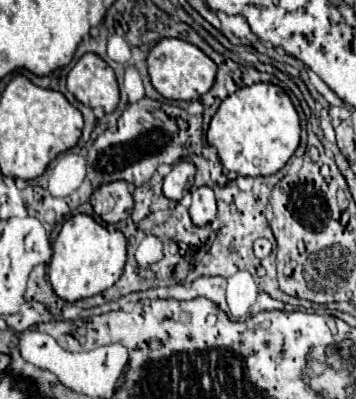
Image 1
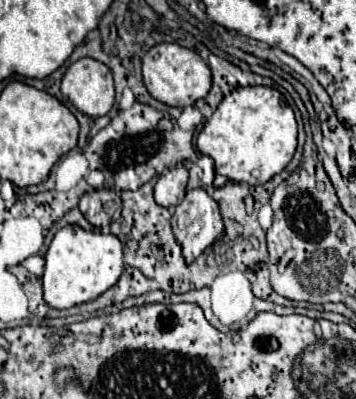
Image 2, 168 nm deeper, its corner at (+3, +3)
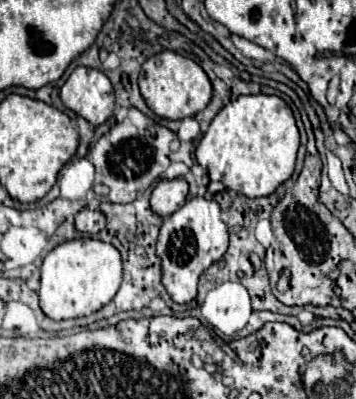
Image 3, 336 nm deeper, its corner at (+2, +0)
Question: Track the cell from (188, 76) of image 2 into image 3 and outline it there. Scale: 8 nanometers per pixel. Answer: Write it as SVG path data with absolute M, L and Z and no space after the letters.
M164 50L160 54L150 56L140 70L140 94L148 108L166 120L182 120L190 118L196 112L204 110L212 98L212 84L206 72L190 58L184 58L176 52Z

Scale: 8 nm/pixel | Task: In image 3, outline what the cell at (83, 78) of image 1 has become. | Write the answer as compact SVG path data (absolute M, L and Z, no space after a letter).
M74 68L60 88L60 100L66 108L88 120L92 126L104 124L114 110L114 94L108 76L96 68Z

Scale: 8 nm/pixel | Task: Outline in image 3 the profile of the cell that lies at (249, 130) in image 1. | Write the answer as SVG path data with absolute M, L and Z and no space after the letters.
M252 94L252 96L238 96L214 116L210 128L197 143L194 154L198 164L208 170L210 180L220 180L228 190L244 194L246 198L262 198L266 194L272 194L280 184L284 184L292 176L298 146L300 134L288 104L278 96Z

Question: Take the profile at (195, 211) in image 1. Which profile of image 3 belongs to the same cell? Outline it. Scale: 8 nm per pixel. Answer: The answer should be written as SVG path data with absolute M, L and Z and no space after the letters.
M190 198L180 210L164 218L156 240L156 254L162 264L162 284L172 302L188 304L196 298L198 278L228 250L228 230L222 220L218 202L206 198Z

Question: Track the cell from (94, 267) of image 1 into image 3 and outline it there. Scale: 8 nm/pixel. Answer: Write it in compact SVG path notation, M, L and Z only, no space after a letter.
M96 238L70 240L56 246L40 268L40 308L52 320L70 320L90 316L106 306L118 292L122 282L122 260L112 244Z

